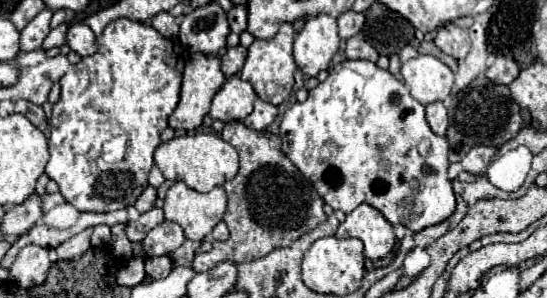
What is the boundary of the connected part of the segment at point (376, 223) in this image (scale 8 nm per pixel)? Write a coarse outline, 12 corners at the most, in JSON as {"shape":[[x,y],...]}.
{"shape":[[362,203],[346,215],[335,234],[364,243],[364,257],[386,257],[394,227]]}

